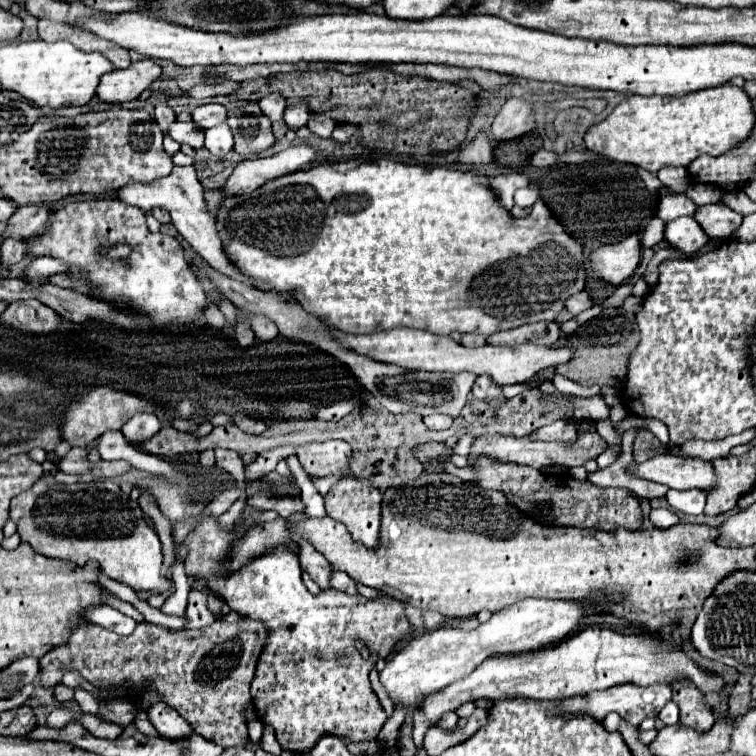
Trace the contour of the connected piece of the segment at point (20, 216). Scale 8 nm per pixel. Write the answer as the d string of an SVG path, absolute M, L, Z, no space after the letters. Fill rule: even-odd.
M21 206L9 218L7 228L1 234L1 240L5 238L25 240L33 236L37 230L41 230L47 224L47 220L49 220L49 212L45 206Z

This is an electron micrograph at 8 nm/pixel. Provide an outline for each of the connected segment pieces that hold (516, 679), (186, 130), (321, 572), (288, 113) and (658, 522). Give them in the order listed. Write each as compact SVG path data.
M589 626L557 646L525 654L505 654L487 658L469 676L431 694L425 700L421 712L425 712L425 716L435 726L437 718L441 718L445 712L453 712L459 704L469 700L473 702L477 698L505 700L525 696L535 700L555 700L569 698L573 694L589 694L589 690L607 690L609 686L625 682L633 682L639 686L649 686L655 682L671 684L683 676L693 680L701 692L719 692L725 686L725 682L719 676L703 672L687 658L683 650L667 648L659 638L623 636L607 628Z
M173 122L173 126L169 126L167 130L167 136L171 136L179 144L193 146L195 150L203 148L203 130L193 122Z
M303 542L301 550L299 550L299 560L301 560L301 568L305 572L309 572L309 576L319 584L321 590L331 588L329 584L329 574L331 574L331 566L325 560L323 554L319 554L311 544Z
M299 102L299 104L295 104L295 106L291 106L291 108L285 110L283 120L285 120L285 124L287 124L289 130L299 130L299 128L307 126L309 110L307 110L307 106L303 102Z
M651 510L649 514L649 520L655 528L671 528L675 524L679 524L679 518L677 514L669 512L669 510Z

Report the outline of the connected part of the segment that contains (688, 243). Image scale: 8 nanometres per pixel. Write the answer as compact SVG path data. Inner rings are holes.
M675 218L671 222L667 222L667 228L665 228L665 240L679 248L681 252L685 254L693 254L697 252L701 246L707 244L709 236L701 230L701 226L693 220L693 218Z

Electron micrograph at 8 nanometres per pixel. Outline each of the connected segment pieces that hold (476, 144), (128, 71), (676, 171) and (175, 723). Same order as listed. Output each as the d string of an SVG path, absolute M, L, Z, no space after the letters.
M477 136L481 140L473 140L471 144L467 144L465 148L459 150L459 162L463 164L485 164L493 160L493 152L491 146L487 142L487 136Z
M145 58L133 62L125 70L107 72L99 82L97 96L101 102L109 102L109 104L131 102L139 98L143 90L151 88L151 84L159 78L161 78L161 66L155 60Z
M661 168L657 176L671 192L683 192L683 168Z
M153 704L147 708L147 714L157 732L165 734L165 738L181 738L181 734L189 734L189 730L193 730L189 722L185 722L185 718L167 704Z

